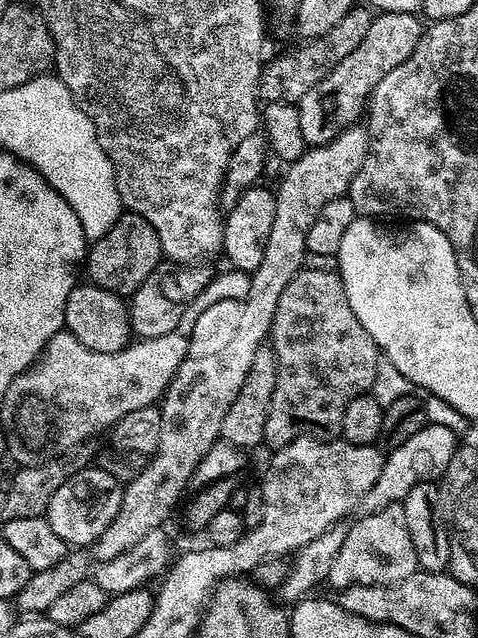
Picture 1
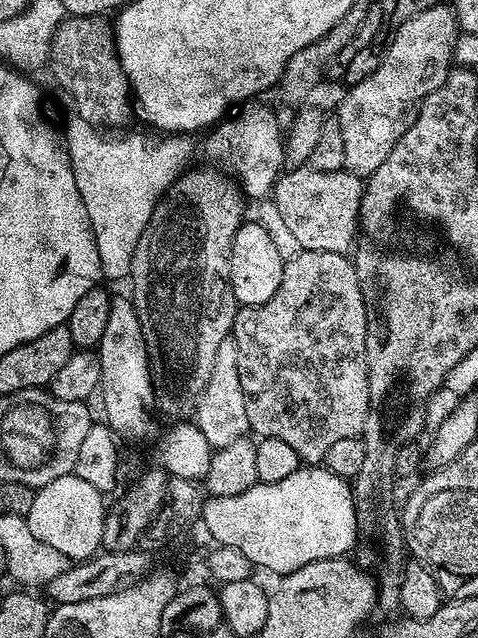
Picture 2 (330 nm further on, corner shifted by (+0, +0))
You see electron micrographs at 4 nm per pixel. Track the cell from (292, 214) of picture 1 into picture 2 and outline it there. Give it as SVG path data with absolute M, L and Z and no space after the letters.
M441 2L399 21L400 29L392 40L392 45L380 56L380 65L370 78L351 85L345 91L344 101L338 109L338 119L342 136L346 141L347 171L361 178L367 178L386 162L390 150L420 113L424 99L438 86L442 86L454 71L456 39L462 34L456 20L455 7Z

